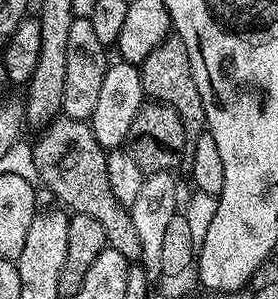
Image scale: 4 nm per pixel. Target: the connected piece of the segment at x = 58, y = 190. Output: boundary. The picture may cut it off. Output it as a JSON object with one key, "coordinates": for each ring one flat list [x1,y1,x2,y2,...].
{"coordinates":[[59,116,39,134,42,135,32,142,38,182,46,185,58,201,55,203,61,204,67,211,92,216,92,220,104,228,109,249,131,260,140,259,140,239,136,237,132,216,129,209,112,196,112,188,108,188,107,151,95,140,89,121]]}

